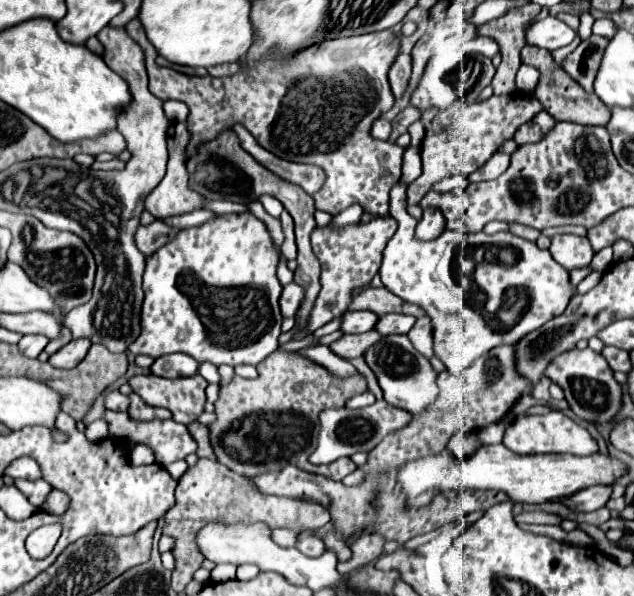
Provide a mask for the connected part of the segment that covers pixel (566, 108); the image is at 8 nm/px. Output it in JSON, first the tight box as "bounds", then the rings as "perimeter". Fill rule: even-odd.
{"bounds":[522,46,610,126],"perimeter":[[[524,46],[522,48],[522,62],[536,66],[540,70],[540,82],[536,86],[534,96],[540,100],[544,110],[554,116],[556,120],[566,120],[566,122],[576,122],[576,124],[586,124],[586,126],[606,126],[610,114],[610,108],[604,106],[594,94],[588,94],[574,82],[562,68],[556,68],[552,54],[548,50],[540,50],[538,46]]]}

